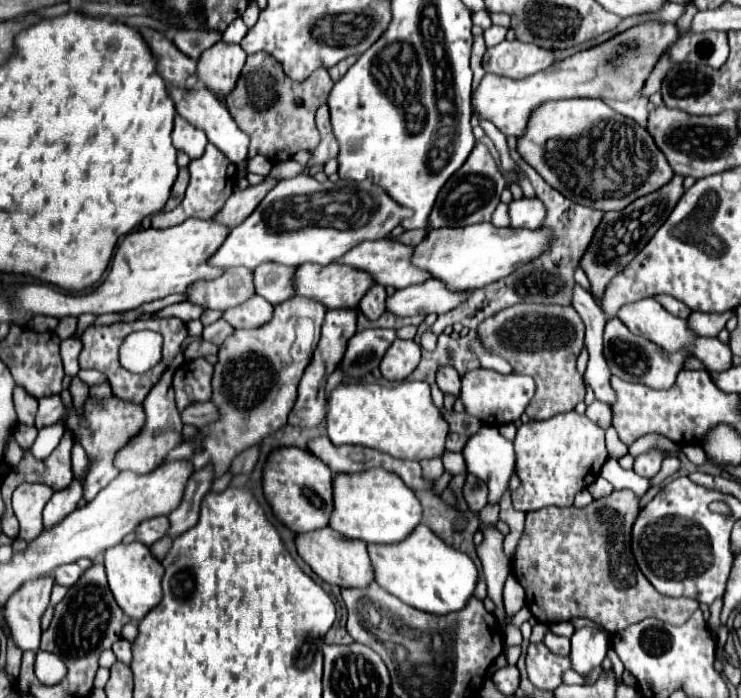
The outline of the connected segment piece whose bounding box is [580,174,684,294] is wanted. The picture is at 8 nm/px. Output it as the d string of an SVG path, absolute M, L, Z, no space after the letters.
M674 176L668 184L664 184L660 190L646 194L644 198L638 198L636 202L632 202L630 206L626 206L620 212L606 212L596 234L594 240L590 244L590 248L586 250L580 266L586 272L590 284L592 284L592 292L594 294L604 294L606 284L620 272L624 270L624 266L646 246L646 242L654 236L654 232L666 222L668 214L674 210L676 202L680 200L680 196L684 194L684 176Z

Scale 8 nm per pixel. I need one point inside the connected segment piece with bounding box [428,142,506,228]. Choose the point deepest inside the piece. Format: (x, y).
(471, 195)

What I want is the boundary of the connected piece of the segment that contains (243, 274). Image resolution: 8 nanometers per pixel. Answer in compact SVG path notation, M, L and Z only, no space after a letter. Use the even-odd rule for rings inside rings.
M230 268L212 282L196 282L186 292L190 302L212 310L228 310L246 302L252 294L256 294L252 270L244 268Z

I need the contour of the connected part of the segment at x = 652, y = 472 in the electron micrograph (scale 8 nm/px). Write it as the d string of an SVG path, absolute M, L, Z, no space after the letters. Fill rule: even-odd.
M650 450L646 454L640 454L640 456L636 456L634 472L644 478L654 478L660 470L662 460L664 460L664 454L660 450Z

